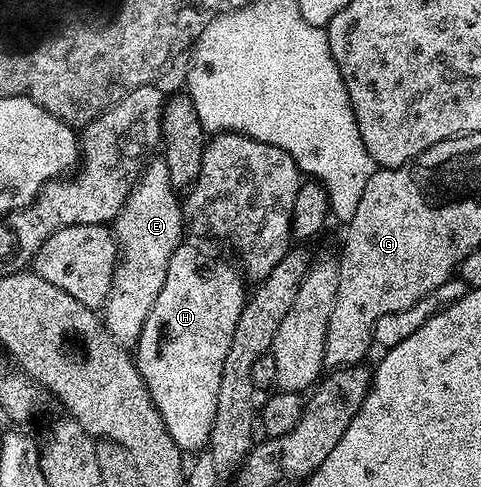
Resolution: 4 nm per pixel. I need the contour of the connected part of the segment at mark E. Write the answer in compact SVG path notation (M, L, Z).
M165 160L153 161L145 166L142 176L134 182L124 207L112 222L114 240L117 241L120 252L118 264L114 266L110 293L100 310L100 316L112 339L123 347L133 346L137 342L142 325L148 319L148 311L152 311L152 303L156 303L156 295L160 295L160 287L164 287L164 275L168 275L168 263L184 241L182 237L184 222L179 194L170 181Z

